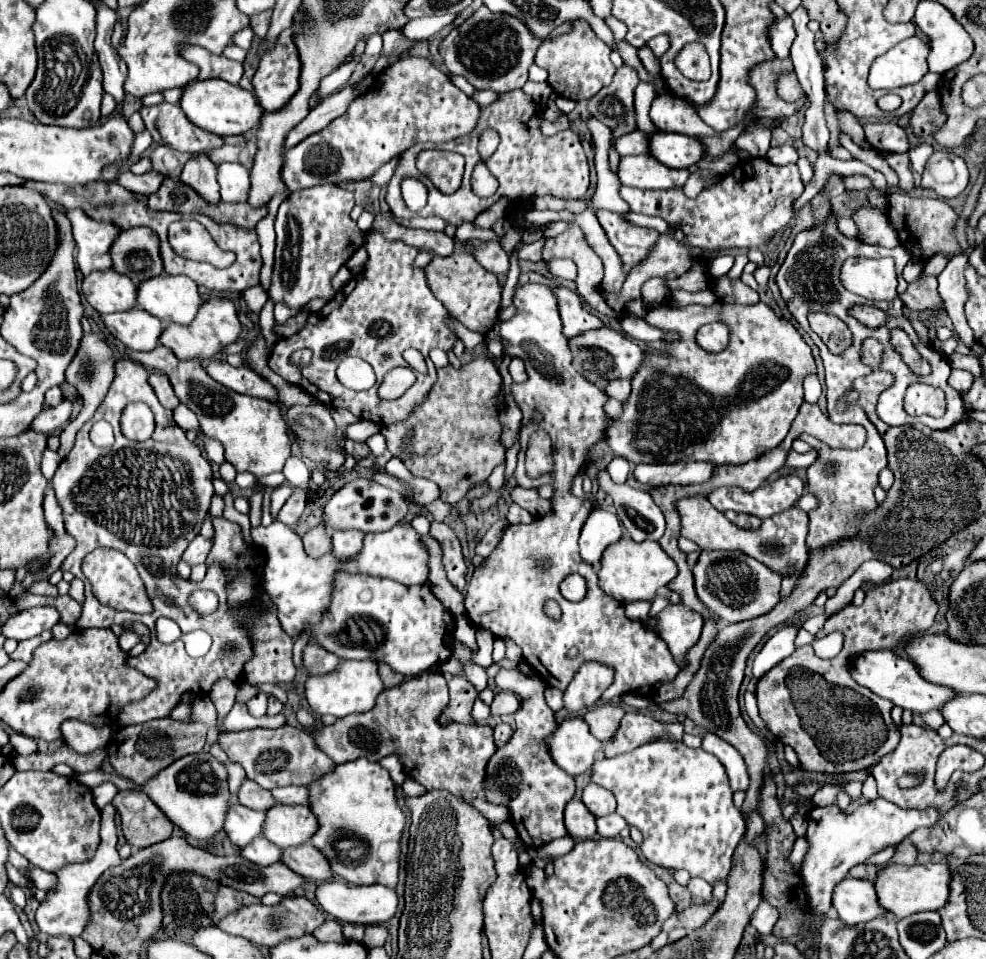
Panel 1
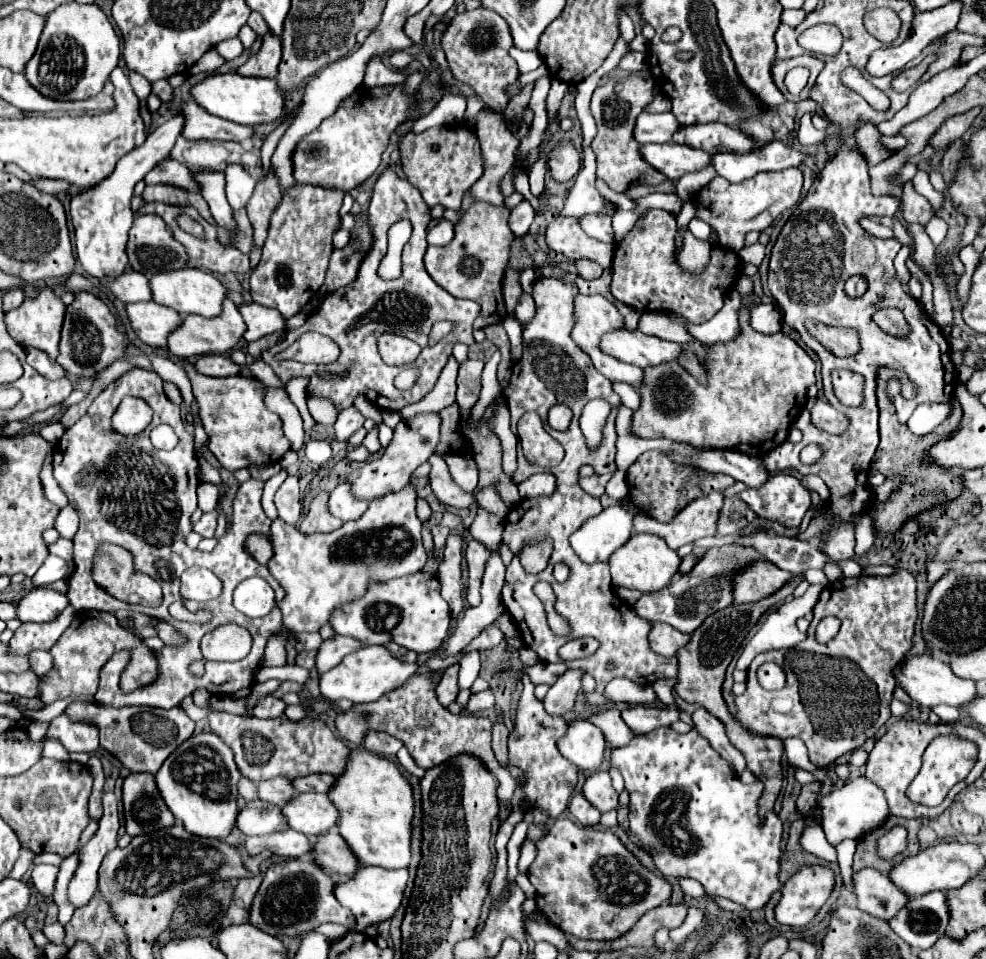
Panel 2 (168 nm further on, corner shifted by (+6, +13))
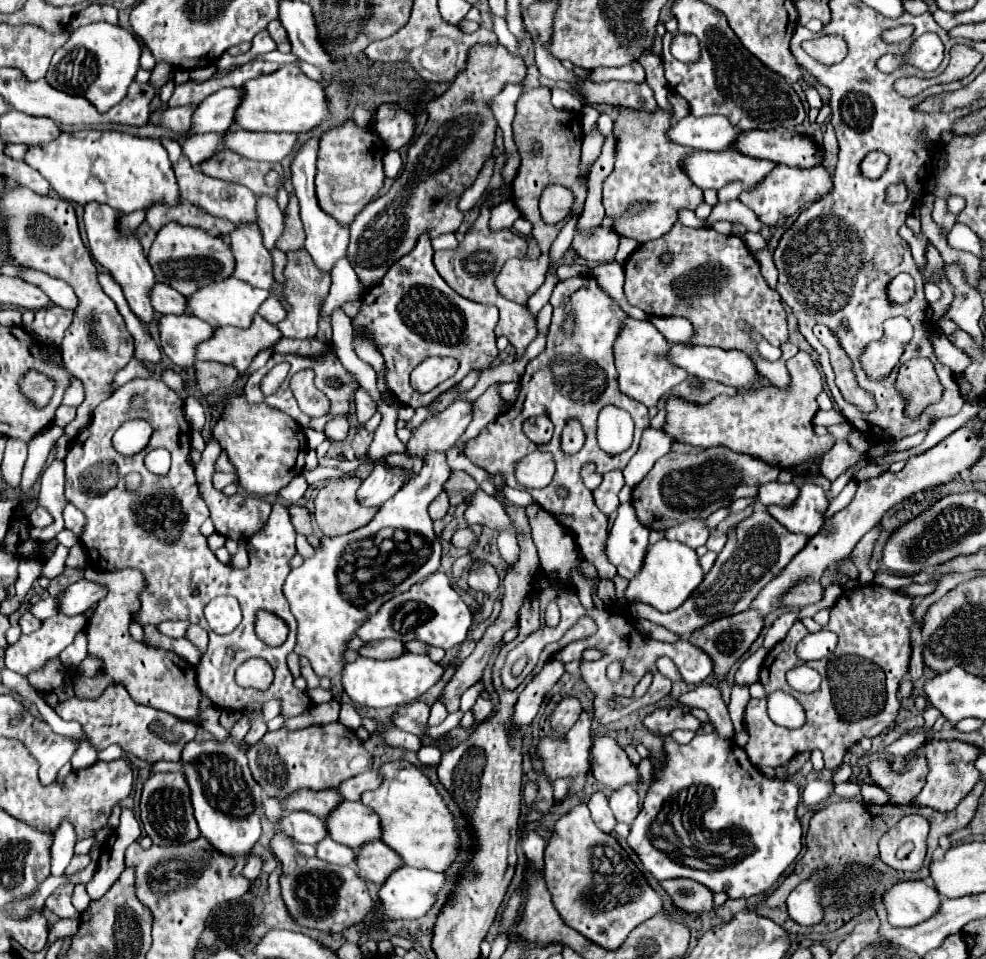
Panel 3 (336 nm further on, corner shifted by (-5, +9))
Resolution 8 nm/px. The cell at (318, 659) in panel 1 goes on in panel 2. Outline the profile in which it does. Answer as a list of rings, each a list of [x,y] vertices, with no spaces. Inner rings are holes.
[[[333,636],[329,640],[323,640],[317,656],[315,656],[315,666],[317,672],[327,672],[329,668],[335,668],[335,664],[339,664],[343,660],[343,656],[355,652],[361,648],[361,642],[349,636]]]

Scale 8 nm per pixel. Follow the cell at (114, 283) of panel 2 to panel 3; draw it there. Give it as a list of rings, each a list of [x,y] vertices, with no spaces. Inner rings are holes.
[[[158,282],[152,288],[152,306],[158,314],[186,314],[186,296],[172,286]]]

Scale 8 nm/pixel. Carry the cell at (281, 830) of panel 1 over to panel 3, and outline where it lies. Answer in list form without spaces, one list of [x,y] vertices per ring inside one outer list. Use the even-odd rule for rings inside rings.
[[[342,802],[326,820],[330,838],[360,850],[370,840],[380,840],[380,818],[362,802]]]

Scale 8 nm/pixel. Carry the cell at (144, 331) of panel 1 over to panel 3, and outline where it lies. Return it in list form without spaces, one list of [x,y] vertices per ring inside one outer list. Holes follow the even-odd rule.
[[[170,314],[160,320],[160,340],[166,356],[178,366],[192,366],[196,346],[214,334],[214,326],[192,314]]]

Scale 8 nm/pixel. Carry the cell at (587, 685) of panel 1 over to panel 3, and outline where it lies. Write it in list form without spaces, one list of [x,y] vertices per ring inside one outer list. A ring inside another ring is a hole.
[[[574,696],[562,698],[550,716],[550,726],[552,726],[554,734],[564,736],[576,724],[580,714],[582,714],[582,706]]]

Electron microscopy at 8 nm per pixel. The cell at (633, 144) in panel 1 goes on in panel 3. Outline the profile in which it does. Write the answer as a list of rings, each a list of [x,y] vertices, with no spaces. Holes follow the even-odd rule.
[[[686,116],[678,120],[668,136],[676,144],[692,146],[696,150],[722,152],[730,150],[738,140],[740,130],[732,126],[726,116]]]

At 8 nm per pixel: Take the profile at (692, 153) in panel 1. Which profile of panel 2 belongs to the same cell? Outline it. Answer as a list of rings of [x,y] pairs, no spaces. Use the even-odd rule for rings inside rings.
[[[691,124],[681,126],[673,140],[677,144],[689,144],[691,148],[701,148],[705,152],[751,152],[757,150],[759,144],[755,144],[749,136],[743,132],[727,126],[727,124]]]

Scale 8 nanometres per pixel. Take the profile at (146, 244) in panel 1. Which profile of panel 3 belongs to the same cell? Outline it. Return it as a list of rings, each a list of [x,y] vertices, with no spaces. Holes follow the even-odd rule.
[[[176,222],[166,224],[156,234],[156,240],[148,254],[148,262],[158,282],[172,286],[174,290],[182,292],[184,296],[190,296],[198,288],[204,288],[212,282],[226,280],[228,276],[234,274],[234,256],[232,256],[228,240],[212,236],[210,232],[200,230],[200,228],[180,226]]]

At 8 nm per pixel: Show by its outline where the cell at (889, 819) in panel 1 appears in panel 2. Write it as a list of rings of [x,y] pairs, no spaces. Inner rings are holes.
[[[865,776],[849,780],[845,786],[837,788],[825,796],[819,796],[817,808],[821,810],[819,824],[827,836],[827,842],[833,846],[837,846],[841,840],[847,840],[847,838],[861,840],[861,836],[867,836],[869,832],[873,832],[873,828],[881,828],[881,824],[885,824],[885,820],[891,814],[883,788],[873,784]]]

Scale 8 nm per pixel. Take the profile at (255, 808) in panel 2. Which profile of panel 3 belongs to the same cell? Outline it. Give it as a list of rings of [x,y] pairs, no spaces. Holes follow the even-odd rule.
[[[290,812],[280,820],[280,830],[284,830],[296,842],[312,844],[312,846],[328,838],[326,822],[310,812]]]

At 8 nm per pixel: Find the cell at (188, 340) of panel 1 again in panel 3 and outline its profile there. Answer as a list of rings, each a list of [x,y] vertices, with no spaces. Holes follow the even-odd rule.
[[[254,316],[250,328],[216,328],[214,336],[196,348],[196,360],[212,360],[234,366],[240,374],[246,372],[254,356],[266,348],[272,348],[282,338],[278,326],[266,322],[262,316]]]

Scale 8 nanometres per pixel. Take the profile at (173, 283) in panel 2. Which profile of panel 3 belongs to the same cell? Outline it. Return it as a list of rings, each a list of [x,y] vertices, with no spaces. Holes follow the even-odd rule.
[[[234,276],[224,280],[224,282],[216,282],[210,286],[200,288],[198,292],[194,292],[192,296],[188,296],[188,310],[206,320],[208,324],[220,328],[220,326],[236,326],[236,328],[250,328],[254,314],[258,312],[258,308],[262,306],[262,302],[270,296],[268,290],[260,290],[250,286],[244,280],[236,280]]]

